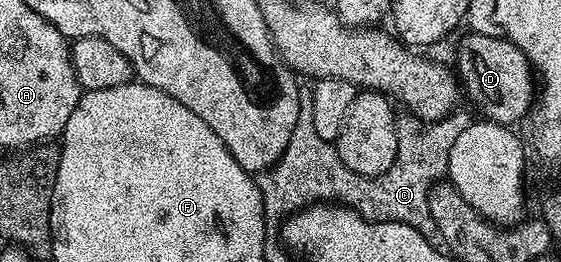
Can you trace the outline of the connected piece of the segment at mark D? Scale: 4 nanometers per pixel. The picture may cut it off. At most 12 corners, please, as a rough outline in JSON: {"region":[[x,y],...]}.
{"region":[[504,35],[455,45],[464,96],[516,126],[535,101],[527,55]]}

